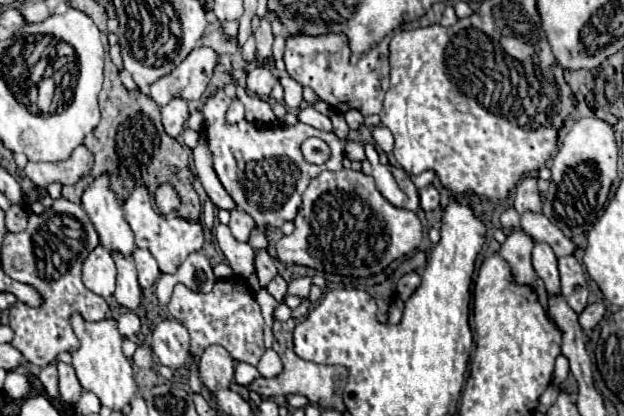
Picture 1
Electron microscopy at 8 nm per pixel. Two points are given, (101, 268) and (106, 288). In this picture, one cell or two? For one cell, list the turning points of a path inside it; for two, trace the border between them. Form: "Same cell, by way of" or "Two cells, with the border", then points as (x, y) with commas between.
Same cell, by way of (100, 278)

